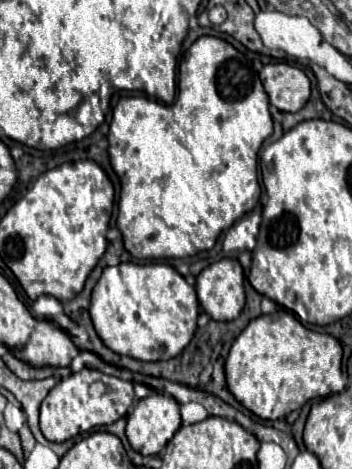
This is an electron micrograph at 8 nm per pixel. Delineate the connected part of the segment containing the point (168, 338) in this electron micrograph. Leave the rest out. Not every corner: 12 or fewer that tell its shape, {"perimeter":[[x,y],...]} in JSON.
{"perimeter":[[165,263],[105,267],[103,343],[169,361],[193,339],[195,289]]}

